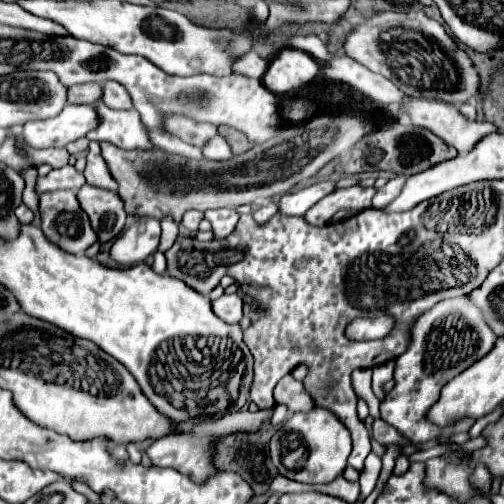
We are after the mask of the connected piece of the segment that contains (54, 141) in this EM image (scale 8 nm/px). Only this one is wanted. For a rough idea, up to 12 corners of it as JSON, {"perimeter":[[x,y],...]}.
{"perimeter":[[92,104],[24,124],[30,148],[62,148],[98,126]]}

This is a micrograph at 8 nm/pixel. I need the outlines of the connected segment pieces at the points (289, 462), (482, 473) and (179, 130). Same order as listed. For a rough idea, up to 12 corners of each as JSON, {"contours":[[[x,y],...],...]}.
{"contours":[[[328,410],[292,414],[270,440],[278,472],[302,484],[342,476],[350,432]],[[478,466],[472,484],[490,494],[492,478],[484,466]],[[170,116],[166,128],[180,140],[204,148],[218,134],[214,124]]]}

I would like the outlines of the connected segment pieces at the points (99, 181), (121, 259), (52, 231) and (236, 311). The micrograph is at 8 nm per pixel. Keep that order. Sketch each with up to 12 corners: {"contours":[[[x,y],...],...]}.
{"contours":[[[90,142],[86,182],[118,190],[118,182],[102,158],[100,142]],[[134,220],[114,240],[110,258],[122,268],[156,252],[160,222]],[[72,190],[40,194],[44,236],[80,256],[98,242]],[[224,294],[212,310],[228,324],[244,318],[240,294]]]}

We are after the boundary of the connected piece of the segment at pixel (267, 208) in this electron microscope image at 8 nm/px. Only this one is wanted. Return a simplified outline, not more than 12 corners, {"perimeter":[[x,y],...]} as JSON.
{"perimeter":[[268,202],[254,210],[254,220],[266,224],[278,214],[276,202]]}

